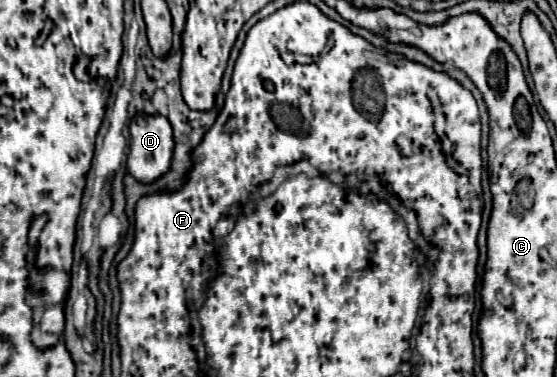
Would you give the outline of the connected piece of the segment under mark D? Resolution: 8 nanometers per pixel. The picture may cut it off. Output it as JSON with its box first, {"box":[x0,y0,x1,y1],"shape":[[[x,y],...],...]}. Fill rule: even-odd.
{"box":[126,113,174,183],"shape":[[[138,113],[130,121],[130,153],[128,153],[126,167],[128,167],[128,173],[134,179],[138,179],[142,183],[152,183],[154,179],[158,179],[160,175],[164,175],[170,169],[172,149],[174,149],[172,127],[170,127],[170,123],[168,123],[166,117]]]}

